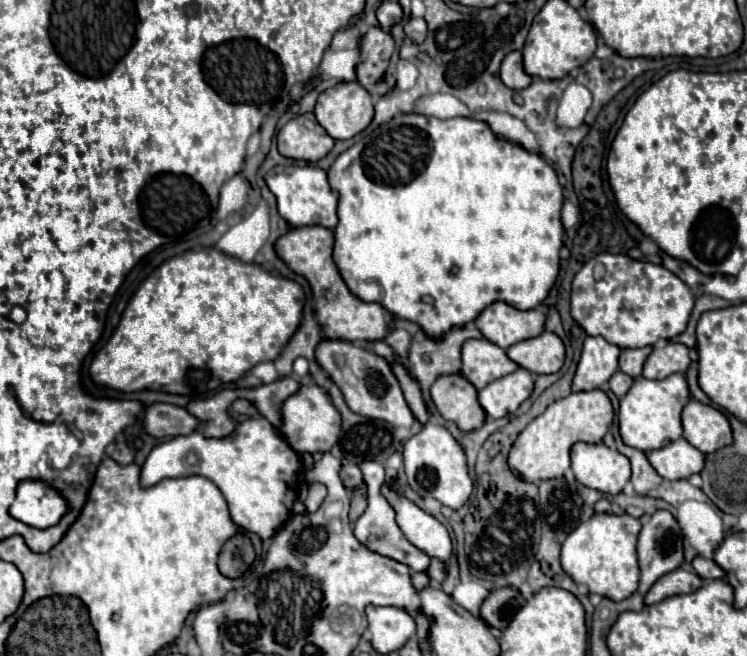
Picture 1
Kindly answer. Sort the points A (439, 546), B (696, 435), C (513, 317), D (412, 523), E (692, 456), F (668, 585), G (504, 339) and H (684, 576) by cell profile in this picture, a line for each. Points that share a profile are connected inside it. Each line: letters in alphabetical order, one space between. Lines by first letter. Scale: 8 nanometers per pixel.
A D
B
C G
E
F H

